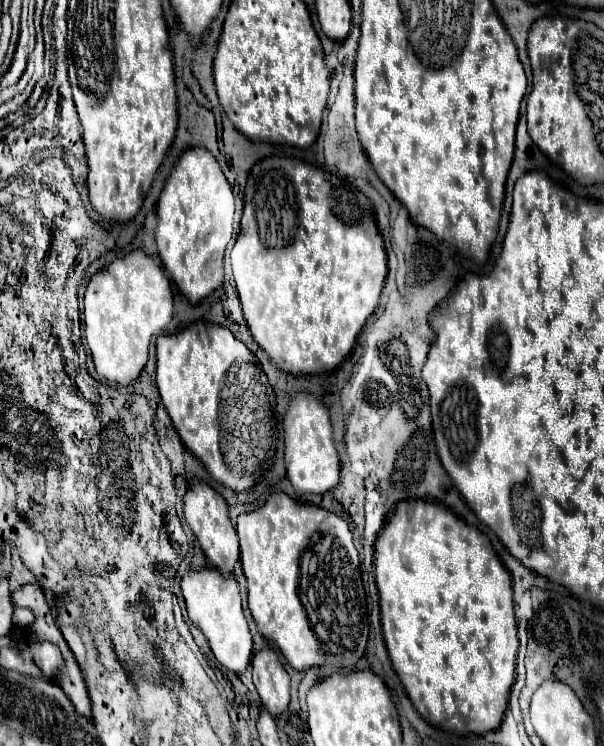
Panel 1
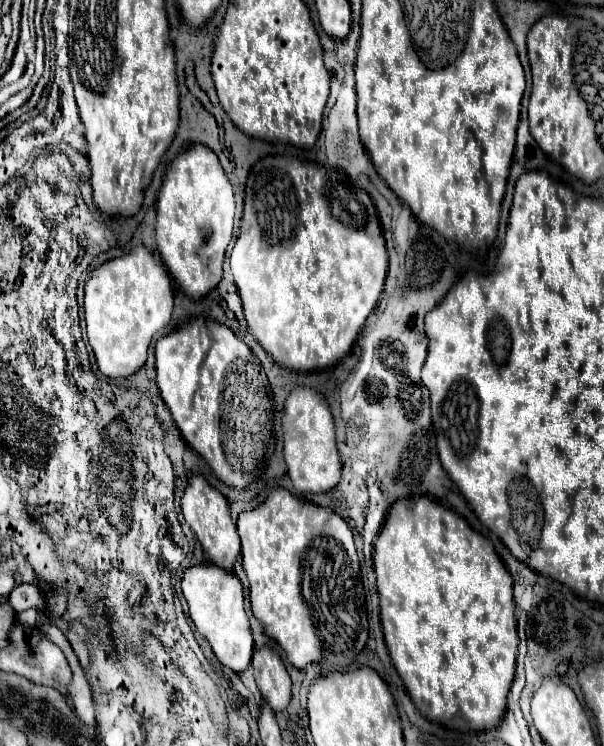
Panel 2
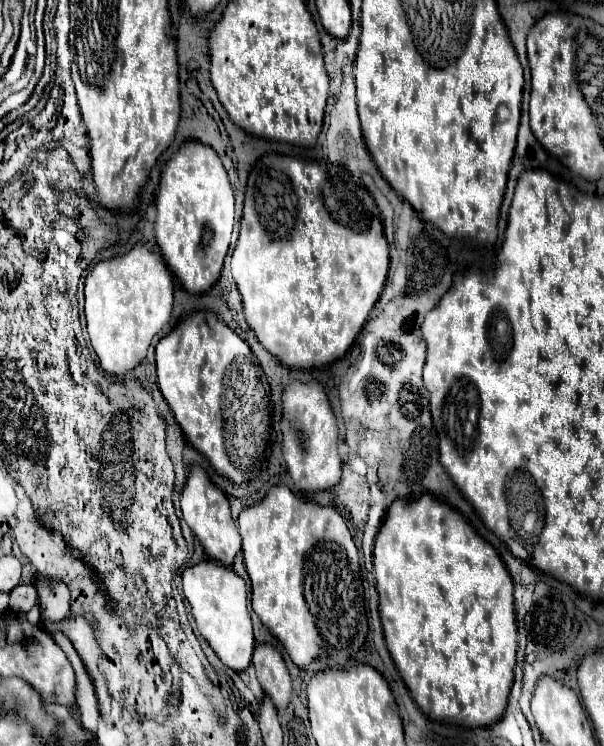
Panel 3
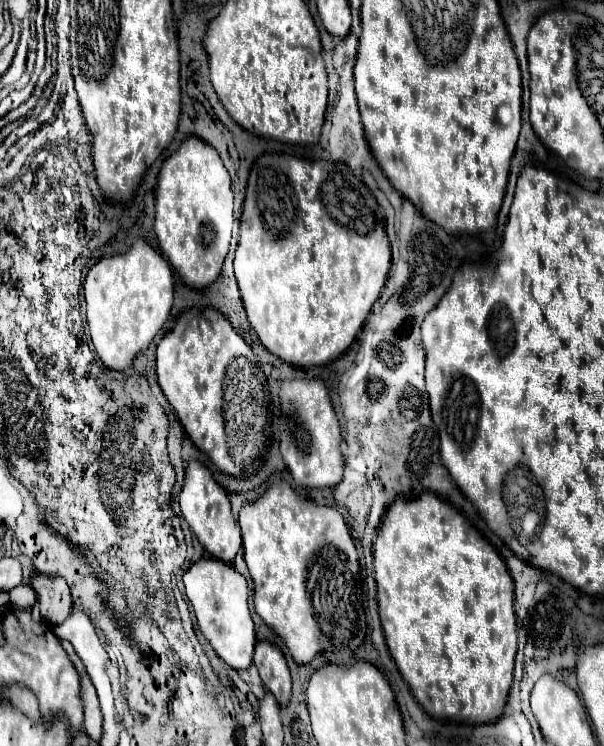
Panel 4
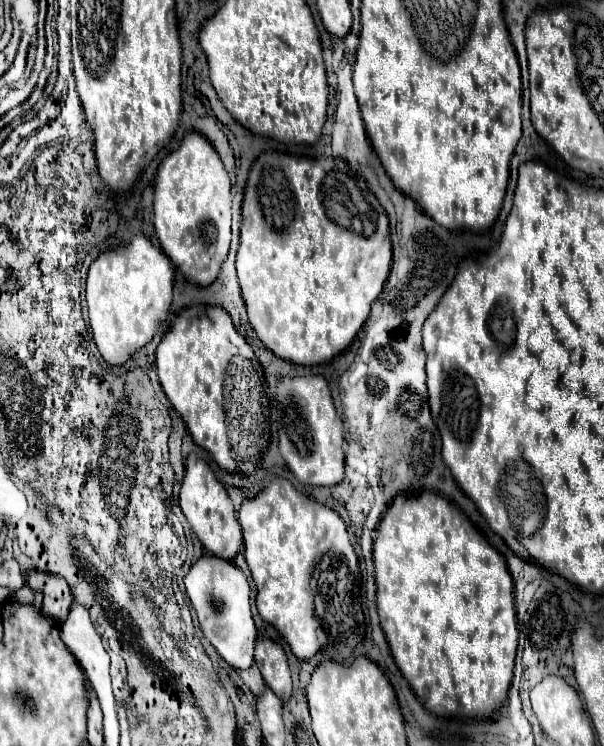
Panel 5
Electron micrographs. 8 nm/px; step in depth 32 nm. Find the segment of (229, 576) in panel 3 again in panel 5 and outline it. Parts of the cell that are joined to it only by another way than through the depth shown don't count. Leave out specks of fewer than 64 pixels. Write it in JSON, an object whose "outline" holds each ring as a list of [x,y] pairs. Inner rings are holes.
{"outline":[[[204,554],[184,576],[184,586],[204,638],[232,668],[250,668],[254,664],[256,626],[250,612],[250,586],[242,570],[230,560]]]}

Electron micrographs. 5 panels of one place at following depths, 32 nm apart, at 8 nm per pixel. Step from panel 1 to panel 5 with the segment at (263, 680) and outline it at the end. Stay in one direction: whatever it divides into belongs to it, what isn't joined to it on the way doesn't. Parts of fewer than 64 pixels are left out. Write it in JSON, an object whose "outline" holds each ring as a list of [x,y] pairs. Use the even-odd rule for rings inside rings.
{"outline":[[[258,638],[256,640],[256,652],[254,662],[262,672],[262,678],[266,686],[282,700],[288,702],[292,694],[292,678],[286,654],[280,644],[272,642],[270,638]]]}

